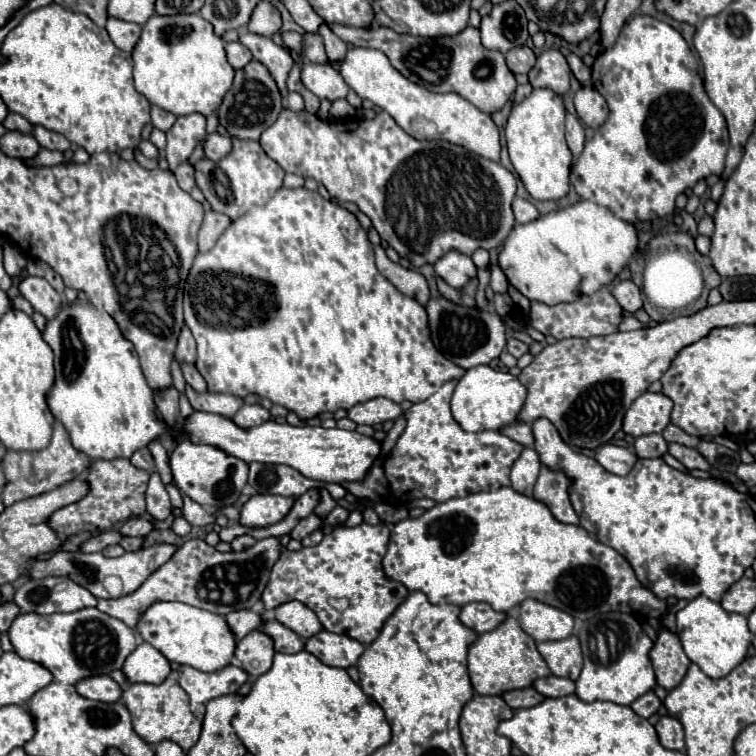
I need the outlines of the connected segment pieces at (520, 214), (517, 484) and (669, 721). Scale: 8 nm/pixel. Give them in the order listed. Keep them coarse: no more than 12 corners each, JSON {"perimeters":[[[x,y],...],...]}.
{"perimeters":[[[515,197],[513,213],[517,223],[539,217],[537,207],[527,199]],[[525,447],[511,469],[511,487],[533,495],[541,459]],[[675,717],[655,725],[665,749],[683,751],[683,725]]]}

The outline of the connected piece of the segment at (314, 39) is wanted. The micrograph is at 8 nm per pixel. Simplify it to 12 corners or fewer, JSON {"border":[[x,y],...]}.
{"border":[[305,33],[305,55],[313,63],[327,63],[321,35]]}

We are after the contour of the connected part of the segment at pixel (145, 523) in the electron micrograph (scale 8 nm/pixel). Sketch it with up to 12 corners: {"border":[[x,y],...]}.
{"border":[[145,517],[129,519],[121,535],[145,537],[153,523]]}

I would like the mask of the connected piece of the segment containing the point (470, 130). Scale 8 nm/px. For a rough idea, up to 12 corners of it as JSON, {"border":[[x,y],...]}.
{"border":[[355,47],[341,77],[415,139],[445,139],[499,163],[491,115],[405,79]]}

